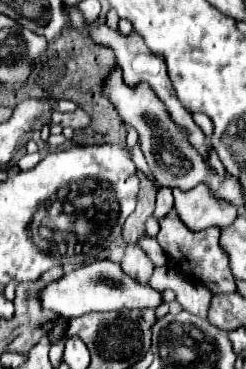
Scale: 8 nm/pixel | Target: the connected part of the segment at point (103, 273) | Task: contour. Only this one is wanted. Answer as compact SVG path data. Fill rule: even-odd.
M98 260L86 264L78 270L66 272L60 280L52 282L40 292L42 306L48 310L56 310L62 318L82 316L86 312L104 312L104 310L130 310L130 308L156 308L162 304L160 292L150 288L148 284L134 282L126 276L120 264L112 260Z

